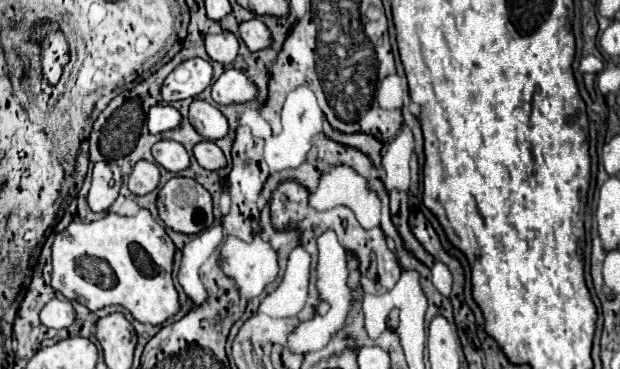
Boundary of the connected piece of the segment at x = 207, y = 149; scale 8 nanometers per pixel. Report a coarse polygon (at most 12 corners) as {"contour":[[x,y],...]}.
{"contour":[[210,140],[192,148],[194,158],[206,170],[226,166],[222,150]]}

